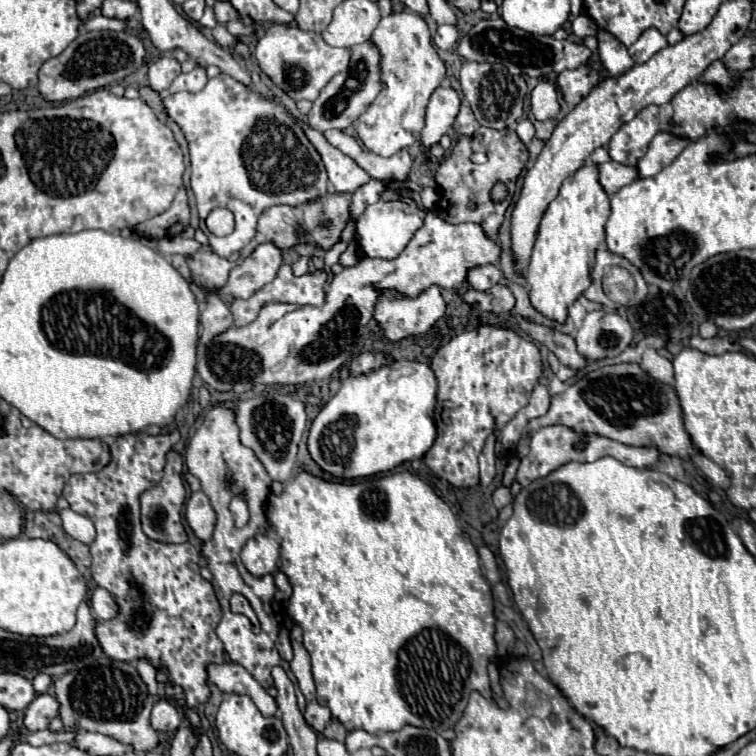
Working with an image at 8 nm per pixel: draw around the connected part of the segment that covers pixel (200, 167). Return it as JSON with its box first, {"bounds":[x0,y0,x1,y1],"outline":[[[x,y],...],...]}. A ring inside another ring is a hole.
{"bounds":[163,74,327,258],"outline":[[[221,74],[217,78],[211,78],[207,86],[193,94],[193,92],[177,92],[163,100],[169,116],[181,126],[187,142],[189,142],[189,154],[191,154],[191,190],[195,194],[197,210],[201,216],[199,228],[207,234],[211,248],[223,256],[229,258],[233,252],[239,252],[249,240],[255,236],[257,218],[263,210],[275,204],[289,204],[299,206],[307,202],[315,202],[317,198],[327,194],[327,170],[323,166],[323,160],[319,152],[313,148],[313,144],[307,140],[299,124],[289,116],[289,112],[269,94],[251,92],[237,80],[233,80],[227,74]],[[213,208],[229,208],[235,214],[235,230],[233,234],[219,238],[211,234],[205,226],[205,218]]]}

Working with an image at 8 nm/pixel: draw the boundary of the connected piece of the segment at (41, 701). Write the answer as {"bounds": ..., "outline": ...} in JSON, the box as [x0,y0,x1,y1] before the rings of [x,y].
{"bounds":[23,694,59,732],"outline":[[[37,694],[35,700],[25,708],[23,724],[29,732],[45,730],[49,726],[49,720],[59,714],[59,702],[51,694]]]}

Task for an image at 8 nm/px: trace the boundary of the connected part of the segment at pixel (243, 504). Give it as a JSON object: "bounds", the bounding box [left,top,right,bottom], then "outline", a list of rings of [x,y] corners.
{"bounds":[229,496,249,528],"outline":[[[235,496],[229,504],[229,510],[235,518],[235,526],[243,528],[249,522],[249,508],[247,508],[247,500],[243,496]]]}

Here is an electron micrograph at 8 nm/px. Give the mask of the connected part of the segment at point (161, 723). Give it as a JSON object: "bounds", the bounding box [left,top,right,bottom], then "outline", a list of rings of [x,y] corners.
{"bounds":[151,700,181,734],"outline":[[[159,700],[155,706],[153,706],[153,712],[151,712],[151,726],[159,732],[165,732],[165,734],[173,734],[181,724],[181,712],[177,708],[175,702],[171,700]]]}

